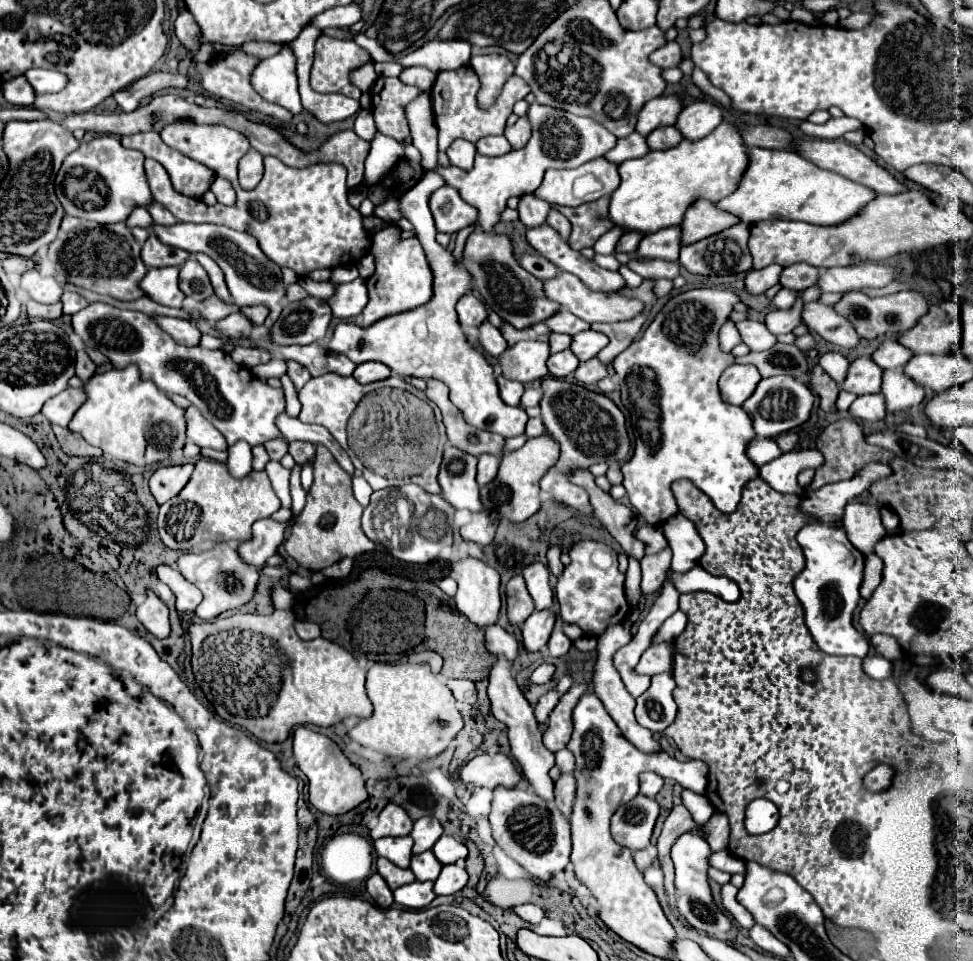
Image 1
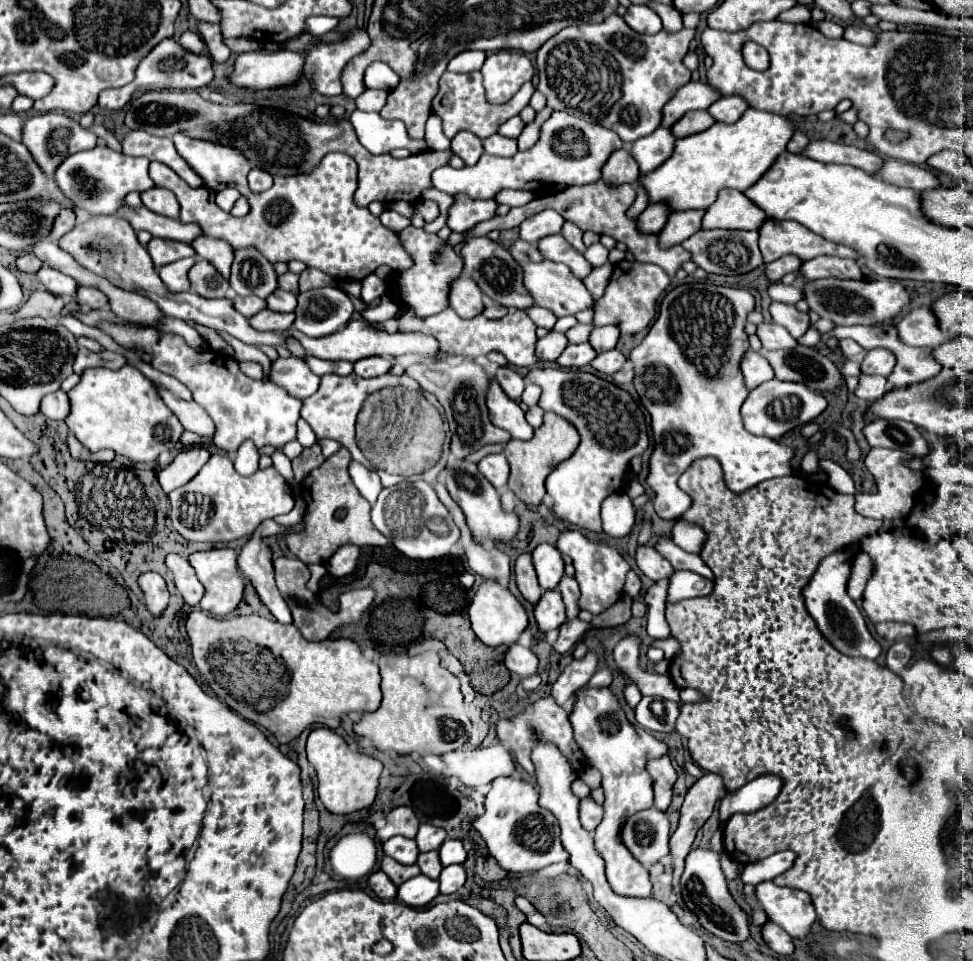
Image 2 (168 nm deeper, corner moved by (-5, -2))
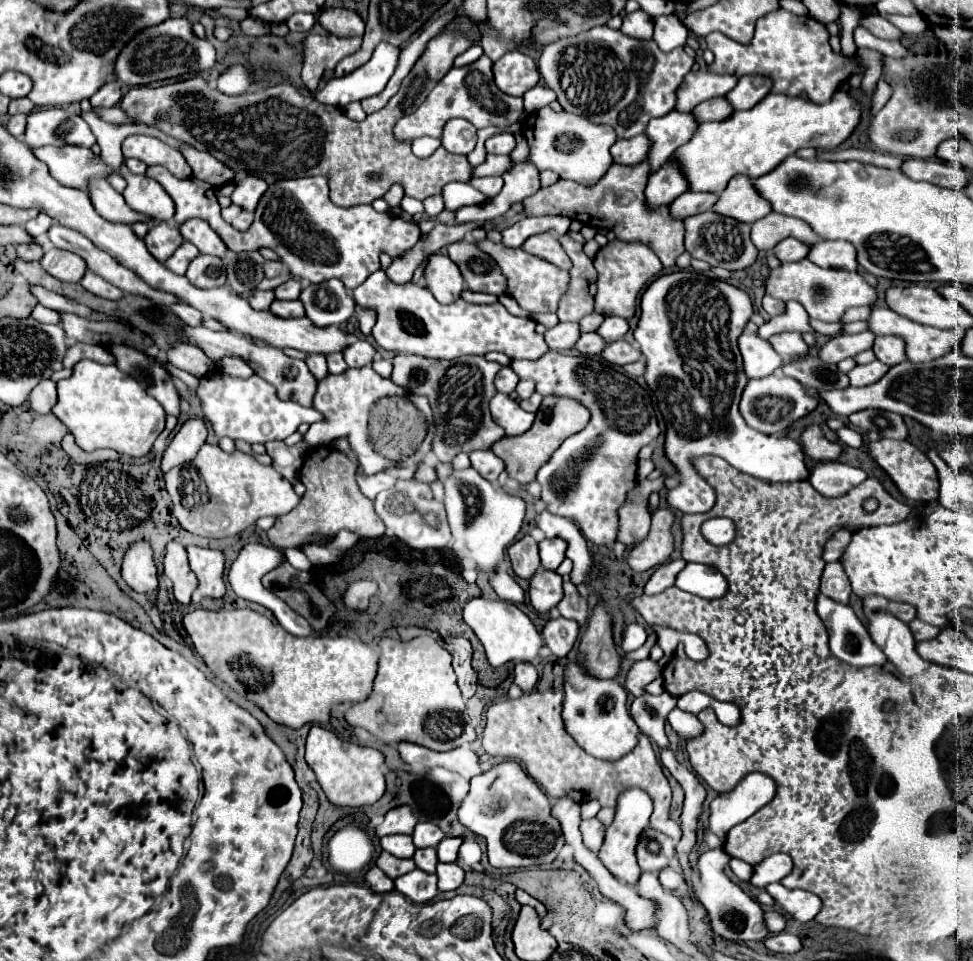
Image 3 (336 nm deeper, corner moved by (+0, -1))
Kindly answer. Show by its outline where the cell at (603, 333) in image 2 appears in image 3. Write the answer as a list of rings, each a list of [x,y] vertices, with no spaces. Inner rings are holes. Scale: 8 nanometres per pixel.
[[[606,317],[602,321],[602,325],[596,329],[596,333],[606,341],[606,343],[614,343],[618,339],[622,339],[628,331],[628,321],[624,321],[622,317]]]

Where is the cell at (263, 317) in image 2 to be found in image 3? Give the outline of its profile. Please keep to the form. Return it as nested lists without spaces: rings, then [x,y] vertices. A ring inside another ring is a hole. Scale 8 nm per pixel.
[[[274,301],[270,305],[272,315],[276,317],[304,317],[304,307],[300,305],[300,301]]]

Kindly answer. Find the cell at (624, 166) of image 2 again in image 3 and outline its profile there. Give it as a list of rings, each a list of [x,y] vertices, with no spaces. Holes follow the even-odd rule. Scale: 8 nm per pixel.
[[[644,135],[632,137],[632,139],[618,139],[612,149],[612,159],[616,165],[634,167],[648,155],[648,139]]]

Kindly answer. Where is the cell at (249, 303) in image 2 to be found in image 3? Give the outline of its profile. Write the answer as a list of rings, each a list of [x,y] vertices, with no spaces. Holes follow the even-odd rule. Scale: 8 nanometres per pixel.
[[[254,291],[254,293],[248,297],[248,303],[250,303],[254,309],[258,309],[258,311],[268,309],[272,301],[274,301],[272,291]]]

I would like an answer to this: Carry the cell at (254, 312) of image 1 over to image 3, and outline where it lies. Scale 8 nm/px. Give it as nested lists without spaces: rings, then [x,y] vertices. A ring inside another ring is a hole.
[[[290,279],[290,281],[282,283],[282,285],[278,285],[278,287],[274,289],[274,295],[276,295],[276,299],[280,299],[280,301],[292,301],[292,299],[298,299],[300,289],[302,289],[300,279]]]

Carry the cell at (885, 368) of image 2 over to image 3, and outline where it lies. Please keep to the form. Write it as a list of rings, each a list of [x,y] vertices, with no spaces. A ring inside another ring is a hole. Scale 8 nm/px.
[[[876,337],[872,351],[876,359],[888,367],[904,361],[904,343],[898,337]]]

